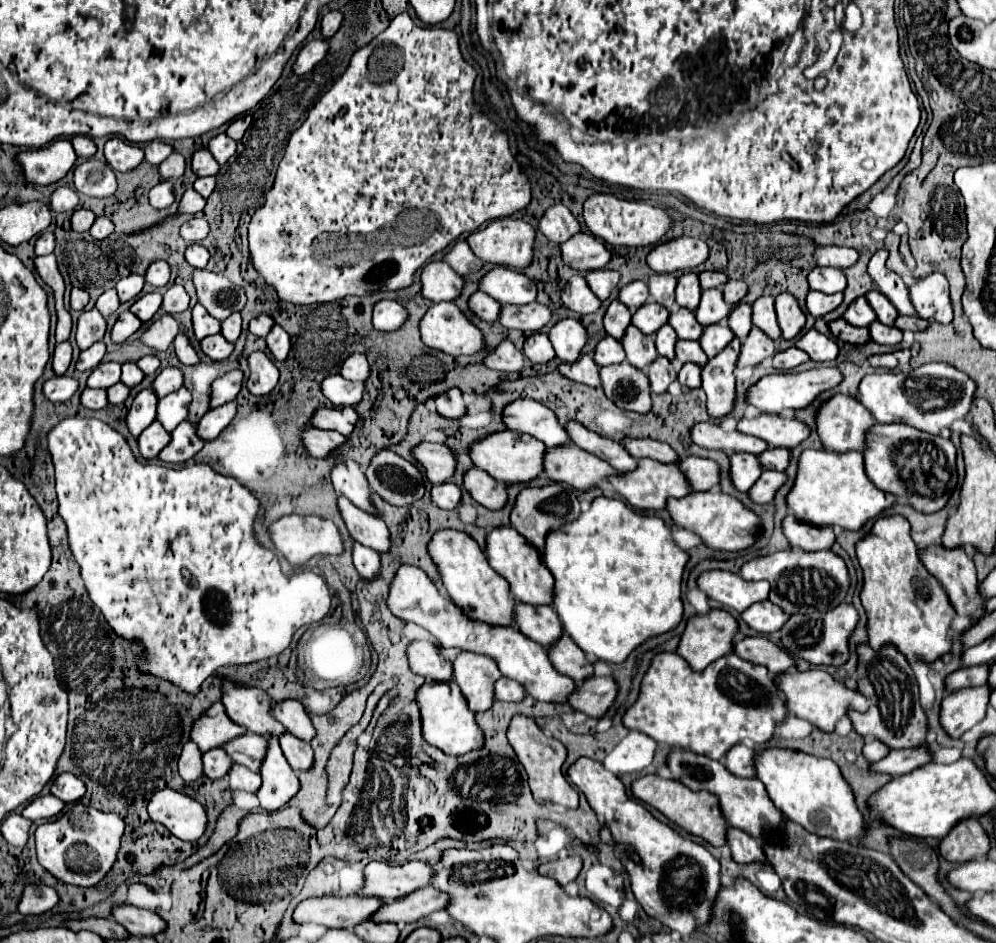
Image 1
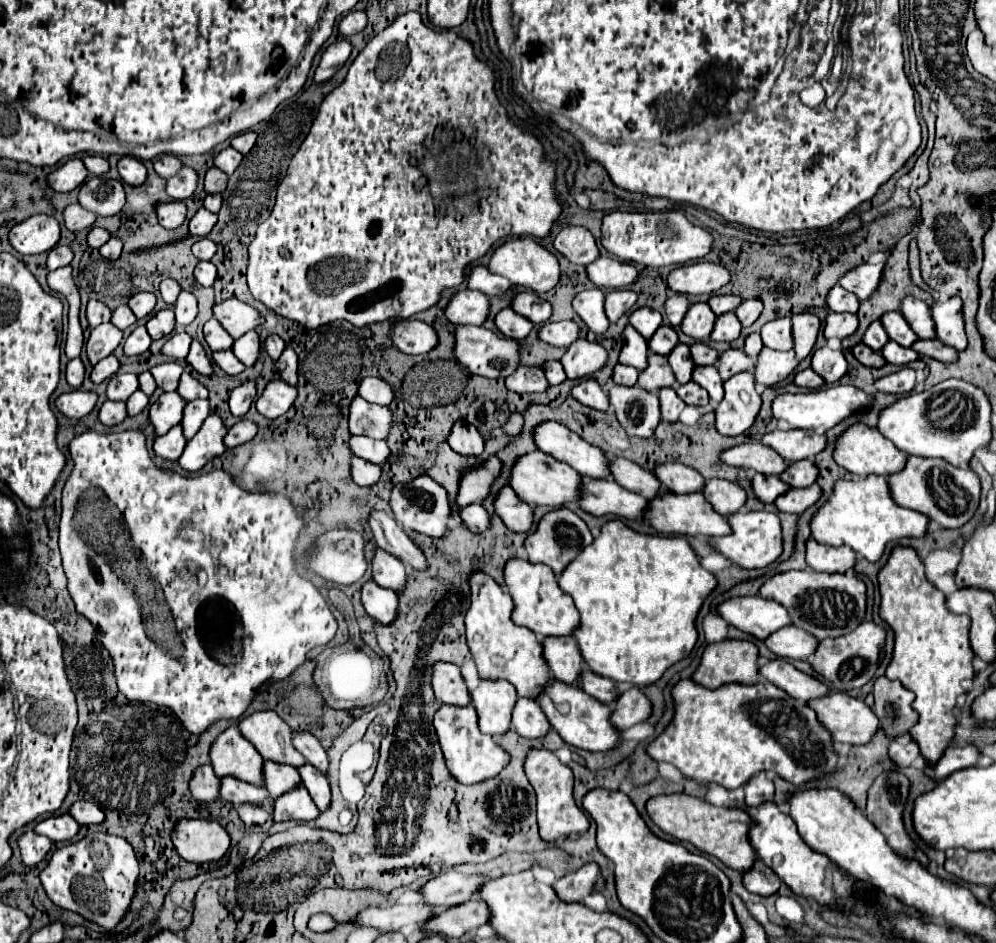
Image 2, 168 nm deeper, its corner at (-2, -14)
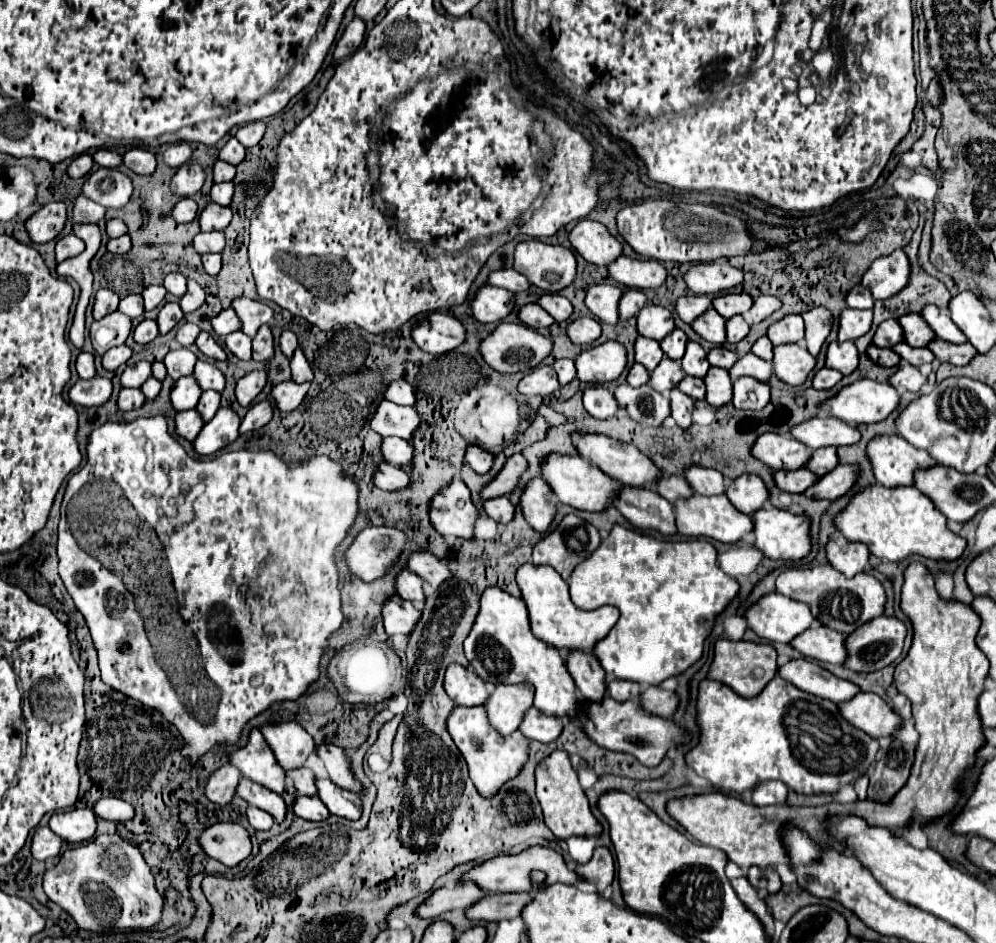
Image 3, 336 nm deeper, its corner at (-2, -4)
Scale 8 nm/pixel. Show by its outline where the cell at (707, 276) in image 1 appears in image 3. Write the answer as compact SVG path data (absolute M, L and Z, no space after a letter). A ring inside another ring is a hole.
M725 294L713 300L713 308L723 316L723 318L733 318L737 314L745 314L747 310L751 310L751 302L753 298L749 294Z

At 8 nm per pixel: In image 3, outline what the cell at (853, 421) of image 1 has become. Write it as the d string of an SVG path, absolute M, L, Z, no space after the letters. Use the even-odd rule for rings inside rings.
M901 436L873 438L867 446L867 454L871 458L877 482L887 488L913 486L915 470L939 464L933 462L933 458L925 450L917 450Z

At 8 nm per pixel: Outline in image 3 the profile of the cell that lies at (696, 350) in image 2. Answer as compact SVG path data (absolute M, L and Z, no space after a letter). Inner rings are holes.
M713 348L707 358L709 358L711 366L719 366L725 370L731 370L731 364L735 364L739 360L739 356L735 352L729 352L725 348Z

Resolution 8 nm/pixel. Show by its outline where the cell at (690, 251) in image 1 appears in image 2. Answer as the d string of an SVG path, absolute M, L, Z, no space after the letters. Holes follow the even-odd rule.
M695 262L669 272L667 286L679 294L713 294L729 282L729 272L721 264Z

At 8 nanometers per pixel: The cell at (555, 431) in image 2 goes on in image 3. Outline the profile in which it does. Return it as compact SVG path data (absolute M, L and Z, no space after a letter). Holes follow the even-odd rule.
M575 432L571 438L573 438L573 442L575 442L575 446L577 446L577 450L579 450L579 454L583 458L591 460L605 474L609 474L611 478L617 478L625 486L633 486L633 488L655 486L655 482L663 476L663 470L657 468L653 464L653 460L649 460L643 452L639 452L631 444L623 444L623 442L613 440L609 436L603 436L603 434L581 434L581 432Z

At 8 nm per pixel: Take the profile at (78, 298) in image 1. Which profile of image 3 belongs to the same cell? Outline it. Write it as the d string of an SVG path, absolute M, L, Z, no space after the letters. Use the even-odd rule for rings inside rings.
M99 290L95 296L95 306L93 306L93 318L101 320L103 316L115 312L119 306L119 296L113 290Z

